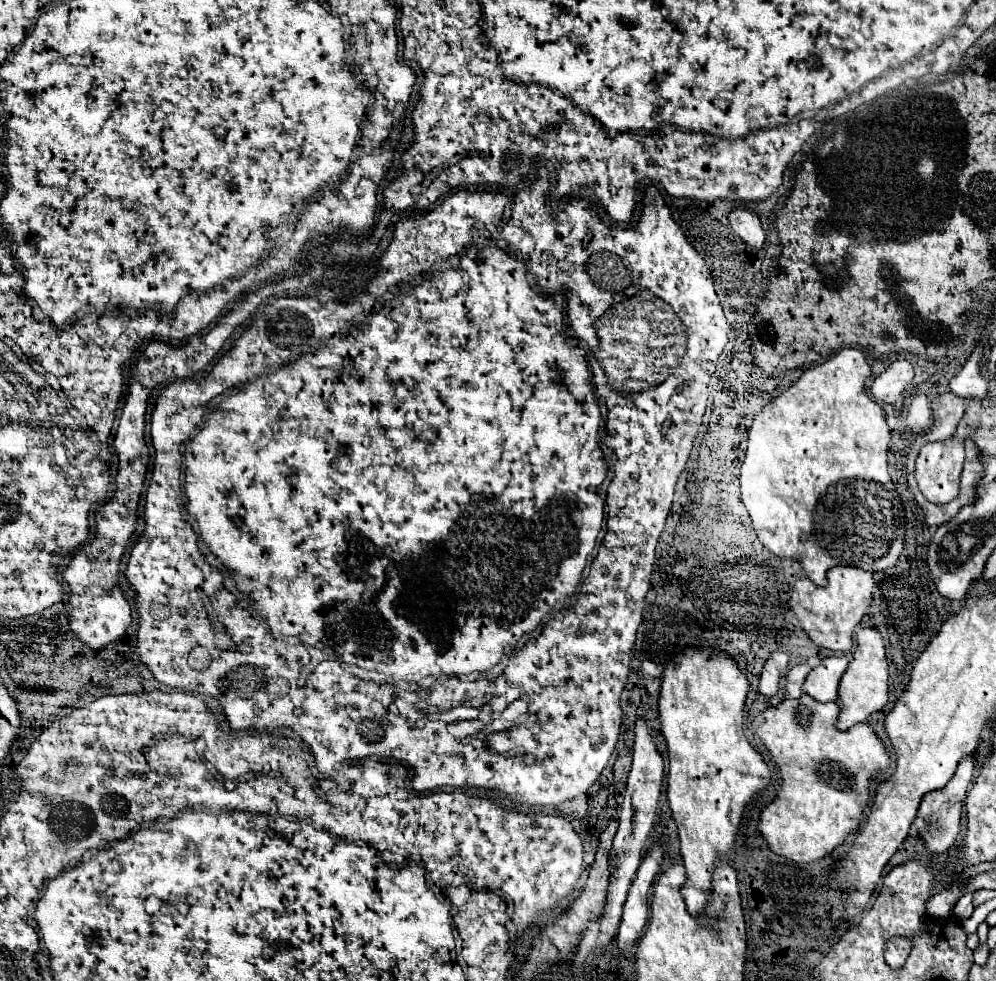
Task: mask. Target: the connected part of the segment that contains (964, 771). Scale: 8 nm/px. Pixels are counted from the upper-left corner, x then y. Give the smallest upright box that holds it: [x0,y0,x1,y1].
[915,756,975,854]

